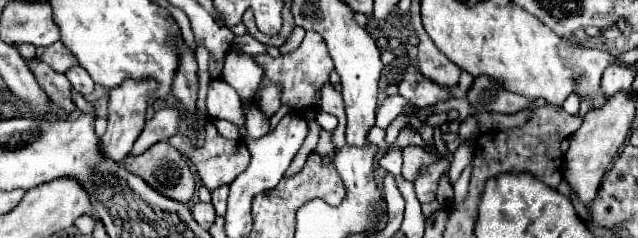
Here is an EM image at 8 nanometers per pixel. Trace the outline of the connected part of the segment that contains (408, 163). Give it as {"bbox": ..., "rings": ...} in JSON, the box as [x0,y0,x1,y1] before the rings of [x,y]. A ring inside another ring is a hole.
{"bbox":[402,145,440,181],"rings":[[[408,145],[402,153],[404,153],[402,175],[404,175],[406,181],[414,181],[418,177],[418,173],[420,173],[422,167],[434,165],[440,159],[436,153],[428,153],[422,147],[414,147],[414,145]]]}

